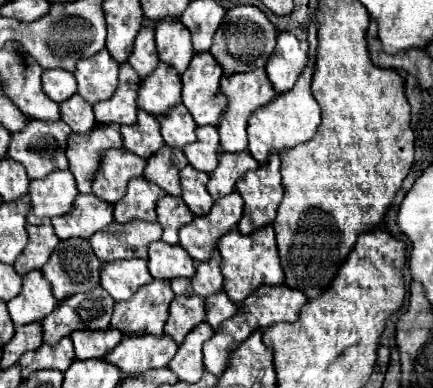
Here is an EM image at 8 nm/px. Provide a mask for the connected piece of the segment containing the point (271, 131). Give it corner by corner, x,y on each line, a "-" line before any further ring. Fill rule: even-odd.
308,20
308,62
302,70
302,74
298,76
298,82
294,84
294,88
290,92
278,94
272,104
260,106
256,112
252,112
252,116
248,118
248,150
250,154
264,164
268,160
268,154
272,150
282,150
282,148
290,148
296,144
302,144
306,140
310,140
316,132
316,128
320,126
320,106
314,100
312,92
310,92
310,80
312,80
312,72
314,72
314,64
316,64
316,22

